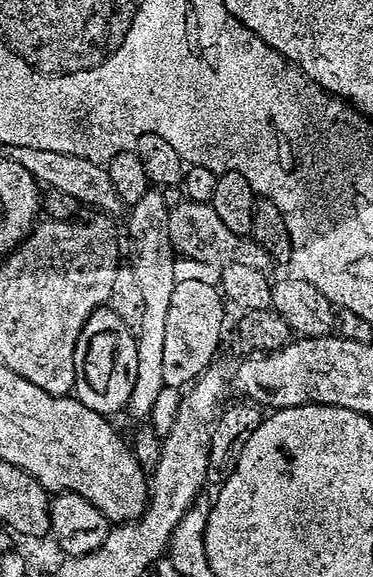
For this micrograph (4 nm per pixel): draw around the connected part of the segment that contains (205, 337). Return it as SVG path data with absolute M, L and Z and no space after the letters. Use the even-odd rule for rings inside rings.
M190 276L179 279L172 292L172 302L168 308L168 326L166 327L166 342L164 344L165 382L166 388L185 389L194 383L203 372L215 363L214 355L222 344L222 327L226 324L227 301L217 283L209 284L206 280L197 280Z

